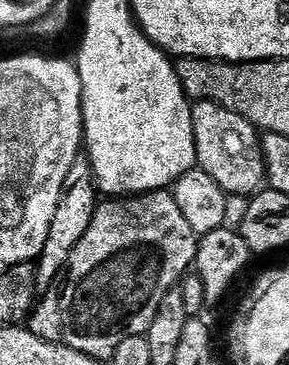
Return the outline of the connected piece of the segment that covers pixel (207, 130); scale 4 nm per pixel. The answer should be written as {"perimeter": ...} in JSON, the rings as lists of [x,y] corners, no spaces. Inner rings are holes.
{"perimeter":[[[213,101],[192,105],[196,163],[229,196],[254,195],[266,181],[265,157],[259,131],[239,113]]]}

